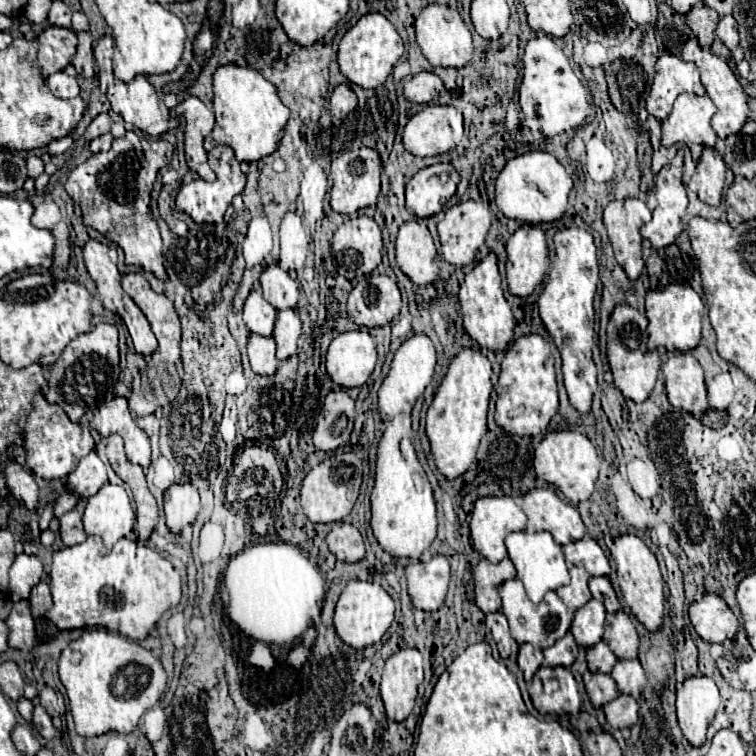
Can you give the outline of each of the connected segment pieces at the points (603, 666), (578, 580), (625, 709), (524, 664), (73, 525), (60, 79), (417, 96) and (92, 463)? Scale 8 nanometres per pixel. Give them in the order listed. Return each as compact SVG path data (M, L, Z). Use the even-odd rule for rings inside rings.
M600 640L592 648L588 648L586 660L588 660L588 668L592 672L610 672L612 666L616 664L616 656L610 652L610 648L604 640Z
M572 566L570 568L570 578L572 578L570 584L560 586L556 590L556 594L562 598L562 602L568 608L578 610L580 606L584 606L592 598L590 590L588 590L588 578L590 578L590 574L584 568L580 568L580 566Z
M620 694L612 702L608 702L604 706L604 712L606 712L606 720L620 730L630 728L638 722L638 702L628 694Z
M520 644L520 652L518 652L518 666L520 666L520 670L524 672L524 678L526 678L528 684L530 684L530 680L532 680L534 672L540 668L540 664L542 664L542 658L534 654L532 644Z
M82 498L76 508L68 510L64 514L64 520L60 520L60 538L64 542L64 546L74 546L86 540L86 534L82 530L82 512L86 506L86 498Z
M56 72L48 78L48 88L58 98L76 98L80 88L76 78L70 78L66 72Z
M428 70L414 74L412 80L408 80L404 84L404 96L416 104L434 102L442 90L444 90L444 84L442 84L440 76L436 72L428 72Z
M92 450L86 454L74 472L68 474L68 482L74 486L74 492L80 496L94 496L106 482L106 466L98 458L98 454Z

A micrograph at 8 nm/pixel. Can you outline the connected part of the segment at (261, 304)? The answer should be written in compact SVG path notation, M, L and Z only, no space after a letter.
M254 288L244 304L244 322L248 330L252 334L272 336L274 320L276 320L276 308L262 296L258 288Z

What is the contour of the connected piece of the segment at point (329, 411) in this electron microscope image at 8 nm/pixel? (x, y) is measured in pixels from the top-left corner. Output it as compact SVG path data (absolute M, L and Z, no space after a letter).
M346 390L330 392L324 400L316 430L314 430L314 446L318 450L336 450L350 440L350 432L354 426L356 406Z

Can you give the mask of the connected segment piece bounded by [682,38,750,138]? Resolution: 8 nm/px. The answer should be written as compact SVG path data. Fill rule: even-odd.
M692 38L692 40L688 40L688 42L684 44L684 48L682 48L682 60L694 62L694 64L698 66L700 76L702 76L702 84L704 84L704 88L706 88L706 94L712 98L714 106L718 108L718 112L716 112L714 118L712 118L712 128L714 128L714 132L716 132L720 138L726 138L726 136L730 136L730 134L734 134L734 132L740 132L742 124L746 122L746 116L748 116L750 108L748 108L748 104L746 104L746 94L744 94L742 86L740 86L740 82L736 80L734 72L730 70L730 66L728 66L722 58L718 58L716 54L702 50L702 48L698 46L698 40L696 40L696 38Z

